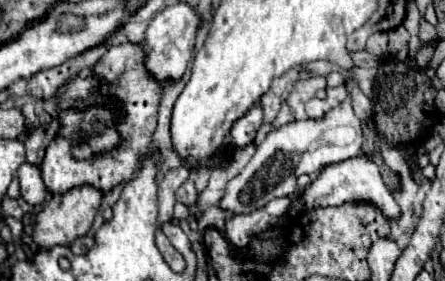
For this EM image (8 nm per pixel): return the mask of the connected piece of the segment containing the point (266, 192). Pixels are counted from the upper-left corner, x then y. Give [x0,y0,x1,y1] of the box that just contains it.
[220,99,362,215]

